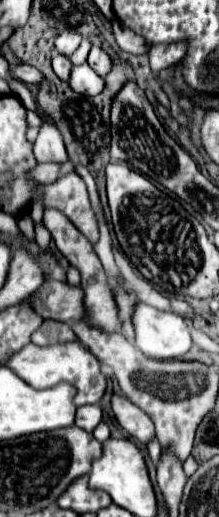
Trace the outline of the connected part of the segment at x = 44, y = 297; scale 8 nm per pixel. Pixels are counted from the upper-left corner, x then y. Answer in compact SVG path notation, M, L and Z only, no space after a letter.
M57 280L45 282L45 286L41 286L31 296L31 304L43 318L59 322L87 318L81 286L71 286L67 282L57 282Z

